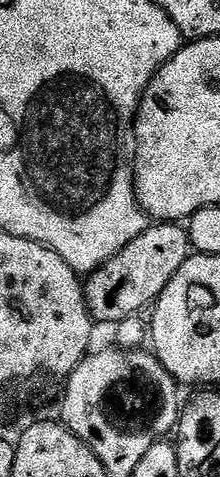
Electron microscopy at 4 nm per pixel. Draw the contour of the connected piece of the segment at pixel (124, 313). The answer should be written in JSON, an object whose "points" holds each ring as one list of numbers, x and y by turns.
{"points":[[150,223,146,230,124,251,112,255,85,278,86,305,90,309,90,316,95,322,110,321,117,323,129,317,139,316,142,308,153,306,158,296,172,283,172,275,184,267,184,263,192,255,190,236,185,228,178,223]]}

